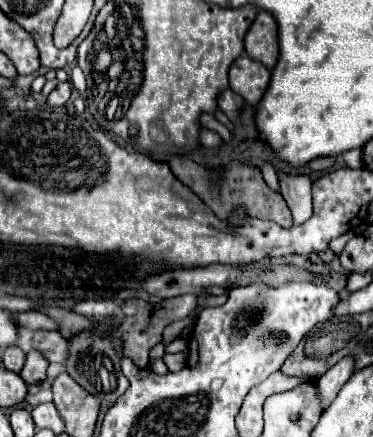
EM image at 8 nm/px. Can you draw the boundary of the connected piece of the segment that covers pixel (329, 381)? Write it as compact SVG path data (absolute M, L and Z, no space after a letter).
M344 357L342 361L338 361L334 367L330 367L330 369L316 381L316 389L318 389L318 397L320 397L320 407L322 407L322 411L330 407L330 403L336 399L338 391L340 391L342 385L350 379L352 373L354 373L352 361L348 361L348 357Z

